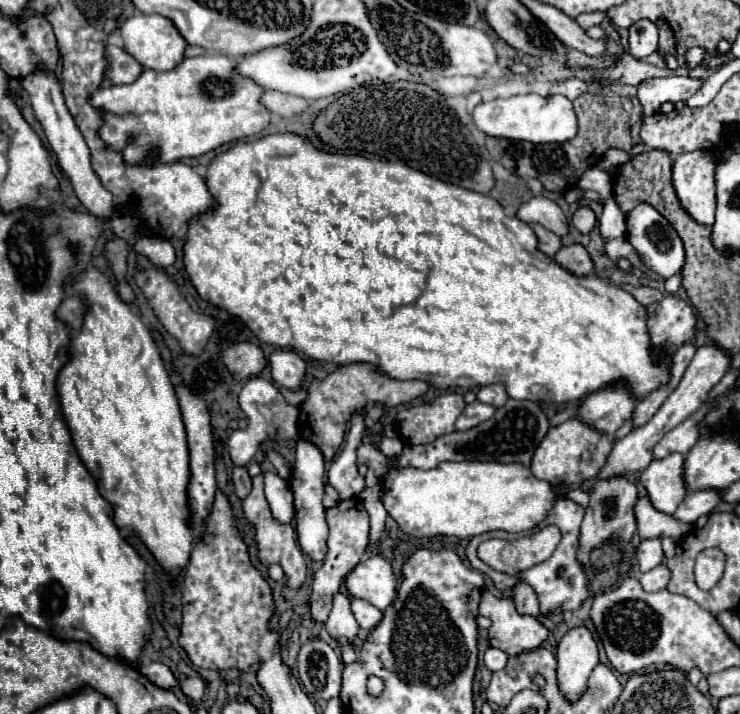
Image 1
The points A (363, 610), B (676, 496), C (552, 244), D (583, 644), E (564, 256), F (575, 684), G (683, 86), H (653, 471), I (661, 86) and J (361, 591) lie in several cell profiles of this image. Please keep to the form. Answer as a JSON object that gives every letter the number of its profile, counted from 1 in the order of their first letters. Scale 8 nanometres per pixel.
{"A":1,"B":2,"C":3,"D":4,"E":5,"F":4,"G":6,"H":2,"I":6,"J":7}

